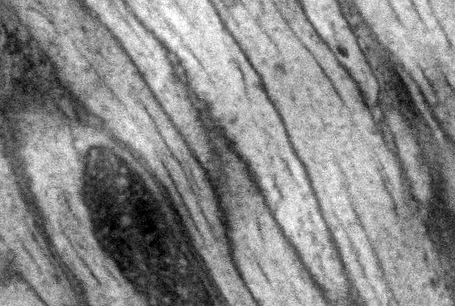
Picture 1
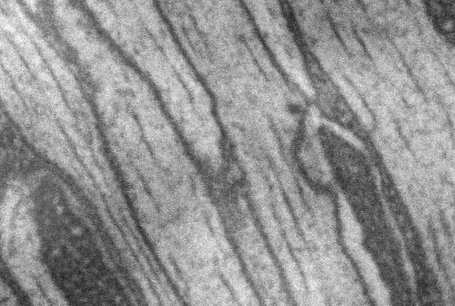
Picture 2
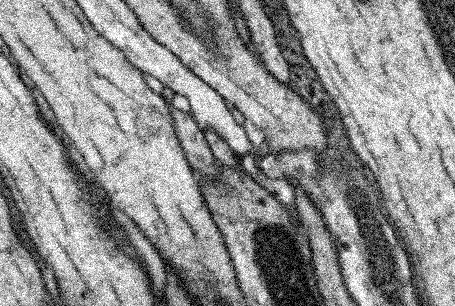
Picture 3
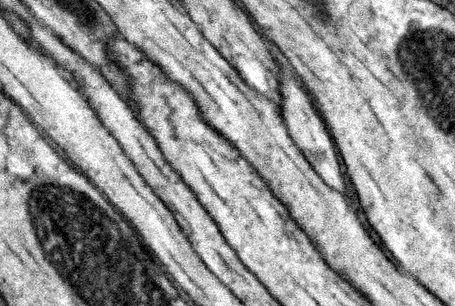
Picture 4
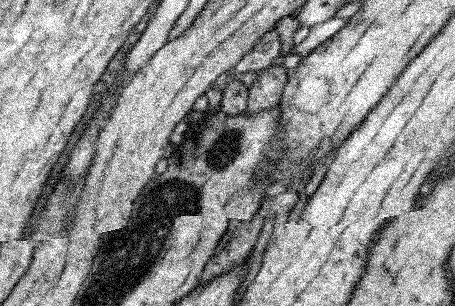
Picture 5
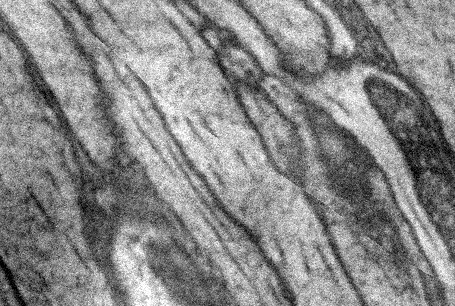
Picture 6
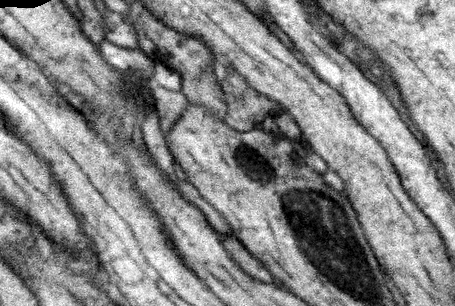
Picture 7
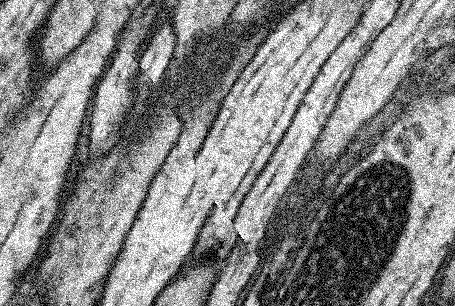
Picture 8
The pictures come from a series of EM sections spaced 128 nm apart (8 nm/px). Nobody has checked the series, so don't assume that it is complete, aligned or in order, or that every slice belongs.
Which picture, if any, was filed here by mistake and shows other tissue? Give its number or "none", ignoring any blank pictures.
none

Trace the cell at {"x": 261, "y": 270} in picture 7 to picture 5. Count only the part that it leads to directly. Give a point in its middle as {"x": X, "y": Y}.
{"x": 244, "y": 228}

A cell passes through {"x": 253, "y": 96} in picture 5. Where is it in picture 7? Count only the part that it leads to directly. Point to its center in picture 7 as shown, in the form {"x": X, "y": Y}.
{"x": 188, "y": 55}

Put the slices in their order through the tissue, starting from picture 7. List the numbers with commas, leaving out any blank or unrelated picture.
7, 5, 3, 6, 2, 1, 8, 4

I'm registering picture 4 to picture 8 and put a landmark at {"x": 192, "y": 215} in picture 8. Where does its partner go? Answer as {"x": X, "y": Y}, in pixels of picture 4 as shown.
{"x": 234, "y": 236}

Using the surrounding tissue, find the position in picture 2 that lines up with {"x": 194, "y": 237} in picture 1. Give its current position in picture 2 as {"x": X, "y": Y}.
{"x": 139, "y": 259}

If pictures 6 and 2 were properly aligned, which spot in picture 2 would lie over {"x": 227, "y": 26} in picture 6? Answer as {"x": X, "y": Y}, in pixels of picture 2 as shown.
{"x": 179, "y": 67}

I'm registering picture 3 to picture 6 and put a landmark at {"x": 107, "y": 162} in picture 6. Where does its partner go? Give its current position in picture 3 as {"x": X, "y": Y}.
{"x": 34, "y": 206}

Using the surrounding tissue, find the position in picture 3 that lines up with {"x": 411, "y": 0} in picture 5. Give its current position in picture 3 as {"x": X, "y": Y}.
{"x": 45, "y": 23}

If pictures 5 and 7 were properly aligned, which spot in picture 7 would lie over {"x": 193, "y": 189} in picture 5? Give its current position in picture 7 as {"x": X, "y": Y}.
{"x": 294, "y": 203}

